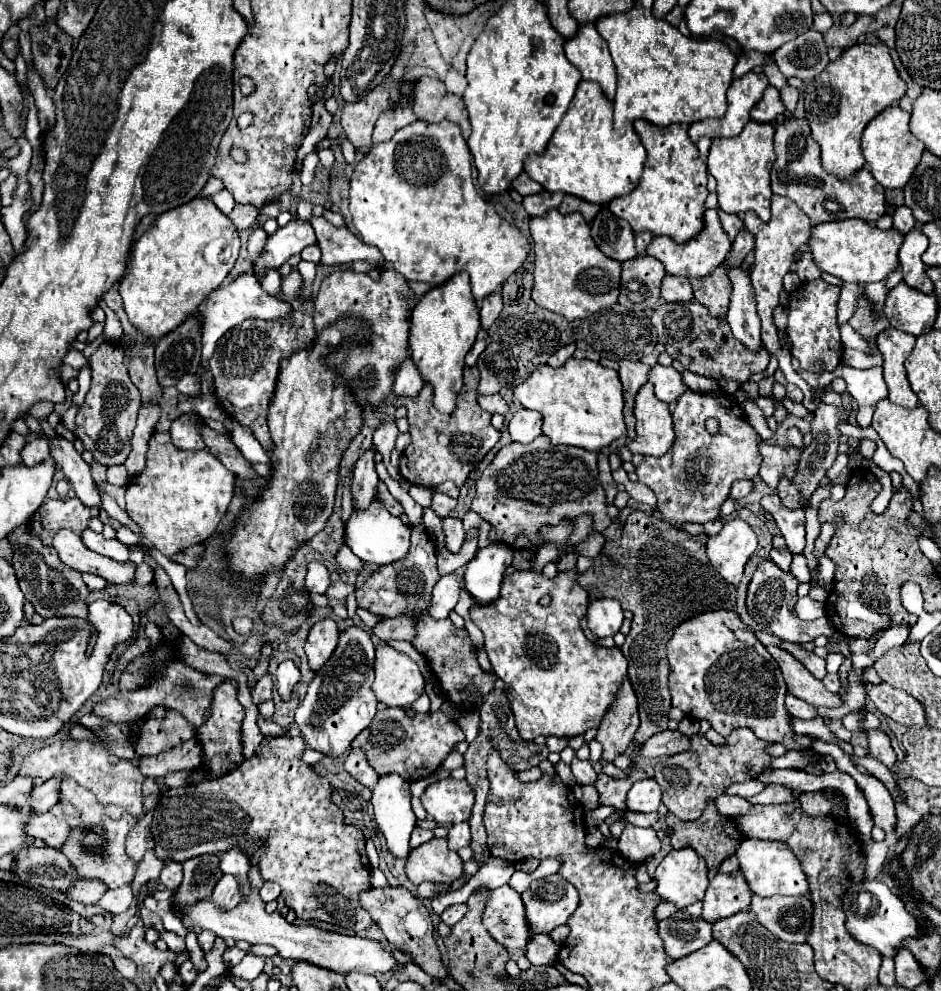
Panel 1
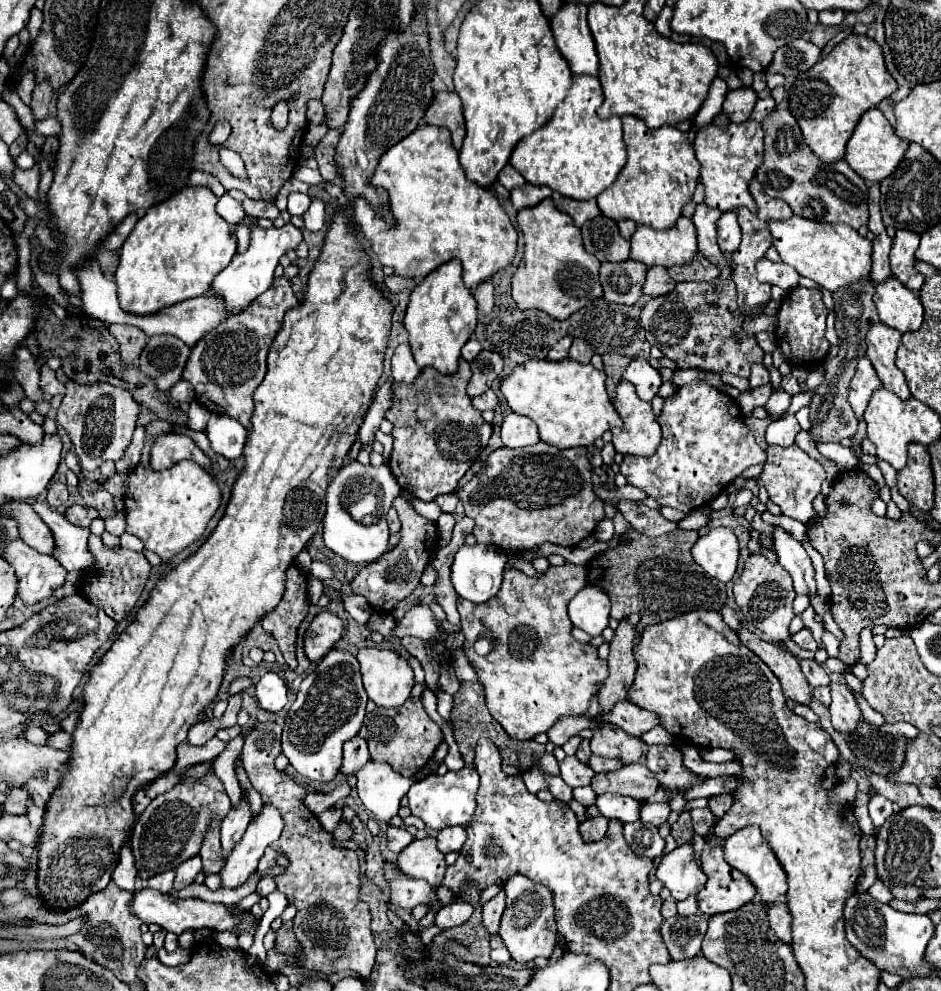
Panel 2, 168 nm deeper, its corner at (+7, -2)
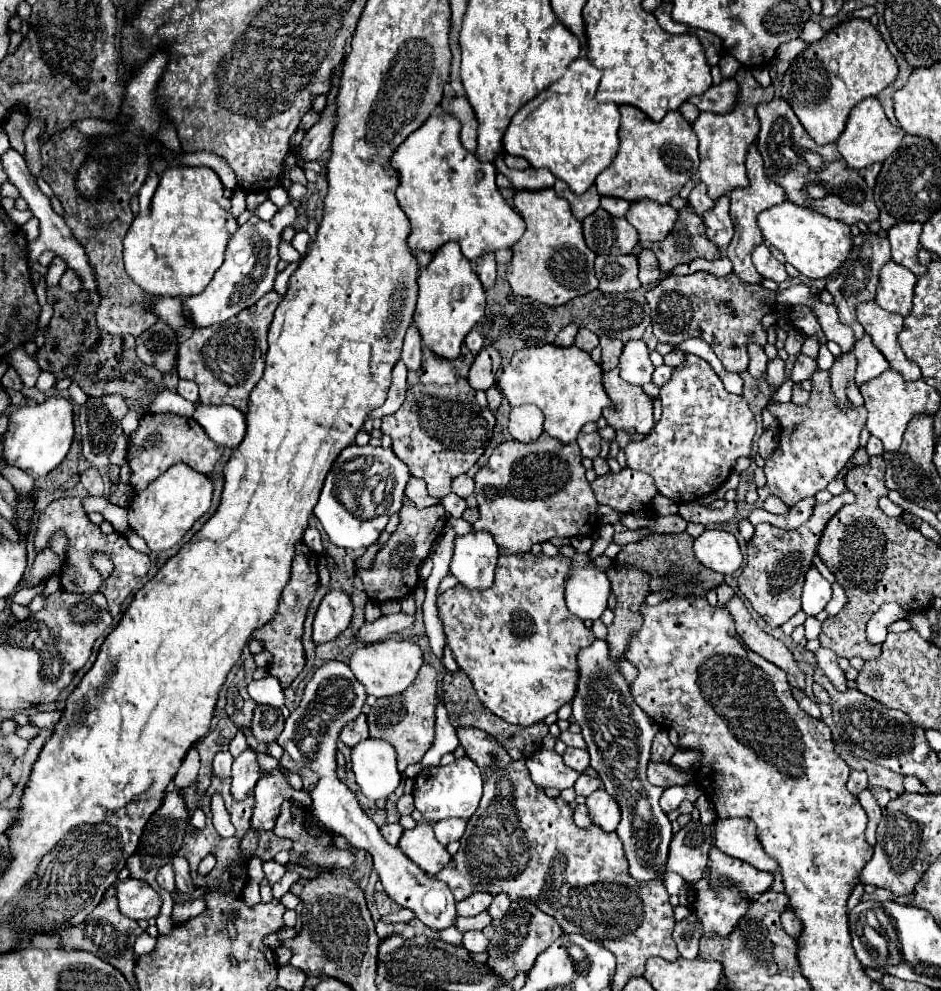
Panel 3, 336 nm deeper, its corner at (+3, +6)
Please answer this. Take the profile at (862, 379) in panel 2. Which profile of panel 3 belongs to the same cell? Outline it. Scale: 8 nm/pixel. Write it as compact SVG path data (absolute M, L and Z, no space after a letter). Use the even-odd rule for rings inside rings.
M867 333L861 339L855 341L853 351L855 351L855 357L857 357L857 375L855 375L857 385L861 385L861 383L865 383L869 379L875 379L885 369L889 369L887 359L873 345L873 341L871 341L871 337Z

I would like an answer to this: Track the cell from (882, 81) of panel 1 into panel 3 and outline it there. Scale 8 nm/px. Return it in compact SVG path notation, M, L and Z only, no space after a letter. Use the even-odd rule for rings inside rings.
M851 19L833 27L821 41L797 55L783 75L781 97L791 105L805 131L819 145L835 143L849 111L865 97L877 97L897 75L897 63L881 33L867 19Z

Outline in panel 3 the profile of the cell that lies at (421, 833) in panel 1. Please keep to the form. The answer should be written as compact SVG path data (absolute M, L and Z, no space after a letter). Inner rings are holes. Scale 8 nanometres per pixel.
M395 823L395 825L383 825L383 827L379 827L379 831L381 831L381 835L383 835L383 839L389 843L389 845L397 845L397 841L399 841L399 837L401 837L401 833L403 833L403 827L399 825L399 823Z

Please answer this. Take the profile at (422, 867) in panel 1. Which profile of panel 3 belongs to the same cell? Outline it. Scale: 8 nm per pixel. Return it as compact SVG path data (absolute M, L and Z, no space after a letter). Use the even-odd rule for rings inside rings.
M419 823L415 829L405 831L397 847L429 877L435 877L451 861L451 855L435 839L433 827L429 823Z

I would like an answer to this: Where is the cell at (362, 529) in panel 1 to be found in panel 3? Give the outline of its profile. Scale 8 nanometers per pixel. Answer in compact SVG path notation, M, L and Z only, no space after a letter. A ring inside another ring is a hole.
M349 445L347 449L343 449L343 453L335 459L331 471L325 477L325 485L321 489L319 501L313 507L315 517L321 521L325 533L329 535L331 543L335 543L337 547L343 549L367 549L369 545L373 545L379 538L381 532L385 529L389 515L399 513L401 505L403 505L403 491L405 485L409 481L409 469L405 467L403 461L399 461L391 449L385 447L359 447L359 445ZM357 457L365 457L367 461L373 461L373 473L365 479L365 483L361 483L361 487L357 489L353 501L357 503L343 503L343 493L341 493L341 475L349 475L347 465L349 461L357 459Z

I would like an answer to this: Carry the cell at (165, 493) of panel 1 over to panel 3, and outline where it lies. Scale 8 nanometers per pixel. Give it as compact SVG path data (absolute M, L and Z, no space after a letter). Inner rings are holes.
M173 465L151 481L143 493L135 493L129 503L129 529L141 535L151 551L171 549L191 529L191 525L211 507L213 485L207 475L193 473L187 465Z

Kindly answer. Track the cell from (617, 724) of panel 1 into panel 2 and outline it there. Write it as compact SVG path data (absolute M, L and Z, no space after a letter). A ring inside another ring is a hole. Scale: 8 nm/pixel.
M621 621L611 645L609 653L609 679L601 685L597 699L599 699L599 713L607 717L619 701L627 701L627 691L633 685L637 661L633 657L633 625Z

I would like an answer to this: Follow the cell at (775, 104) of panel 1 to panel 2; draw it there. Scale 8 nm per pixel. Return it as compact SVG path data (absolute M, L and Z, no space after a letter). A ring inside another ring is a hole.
M741 87L737 91L727 93L723 109L725 109L725 113L729 113L729 119L733 123L745 123L751 117L757 99L759 99L759 95L751 87Z

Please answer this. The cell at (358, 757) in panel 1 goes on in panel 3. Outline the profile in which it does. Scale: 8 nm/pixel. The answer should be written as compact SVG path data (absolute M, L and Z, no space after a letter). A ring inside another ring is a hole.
M361 713L357 719L353 719L351 723L347 723L343 729L341 729L341 735L339 739L351 747L351 745L357 745L357 741L363 741L369 737L369 729L367 729L367 717Z

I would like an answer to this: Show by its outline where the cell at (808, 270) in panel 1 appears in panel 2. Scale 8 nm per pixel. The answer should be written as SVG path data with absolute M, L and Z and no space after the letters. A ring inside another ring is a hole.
M761 259L757 263L757 279L761 283L779 285L781 289L793 289L799 285L801 275L787 263L773 263L769 259Z

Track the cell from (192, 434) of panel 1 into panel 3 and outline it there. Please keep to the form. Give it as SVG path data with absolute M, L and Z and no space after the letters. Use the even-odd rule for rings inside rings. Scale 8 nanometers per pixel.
M145 413L139 419L139 427L129 437L127 445L127 465L131 469L129 485L133 491L141 491L175 463L185 463L191 469L209 475L213 471L213 465L219 461L221 453L223 449L217 443L209 441L209 437L205 437L205 431L197 425L197 421L173 413Z

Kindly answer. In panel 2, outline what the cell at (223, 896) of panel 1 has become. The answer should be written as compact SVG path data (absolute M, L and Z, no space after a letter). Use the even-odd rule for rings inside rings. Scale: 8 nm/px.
M263 805L263 811L255 821L249 823L245 837L237 843L237 849L233 849L233 857L229 857L219 871L221 887L223 889L235 889L247 881L251 873L255 873L257 863L265 851L267 845L271 845L283 829L283 819L277 813L277 809Z

